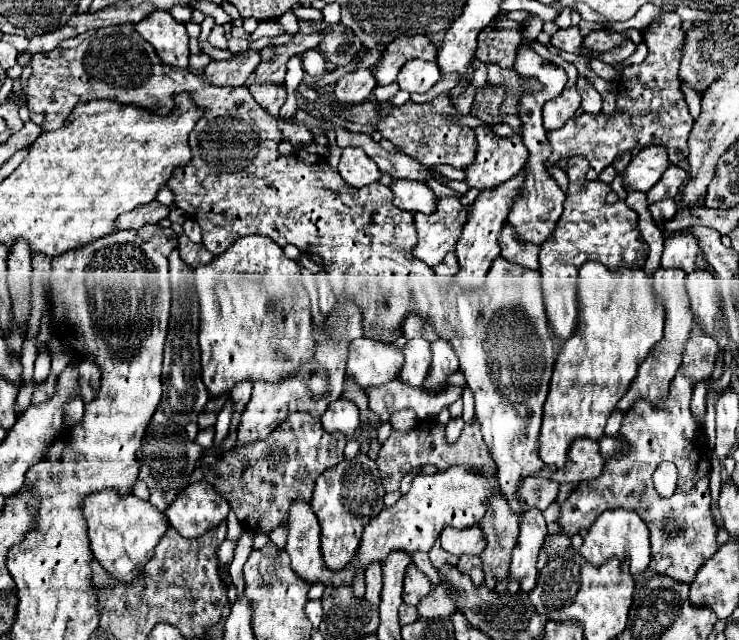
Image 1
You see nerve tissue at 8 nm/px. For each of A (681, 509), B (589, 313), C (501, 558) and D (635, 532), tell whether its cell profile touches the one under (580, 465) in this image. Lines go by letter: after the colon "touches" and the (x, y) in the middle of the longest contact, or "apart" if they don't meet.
A: touches (597, 477)
B: touches (570, 444)
C: apart
D: apart

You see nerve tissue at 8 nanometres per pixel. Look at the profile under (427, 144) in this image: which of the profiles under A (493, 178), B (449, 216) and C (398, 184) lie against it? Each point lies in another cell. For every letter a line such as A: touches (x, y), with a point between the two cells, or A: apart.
A: touches (475, 149)
B: apart
C: apart

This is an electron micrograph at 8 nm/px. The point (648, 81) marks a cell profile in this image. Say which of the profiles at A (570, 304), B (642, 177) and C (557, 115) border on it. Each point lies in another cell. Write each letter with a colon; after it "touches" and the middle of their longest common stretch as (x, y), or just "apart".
A: touches (588, 166)
B: touches (662, 147)
C: touches (562, 126)

